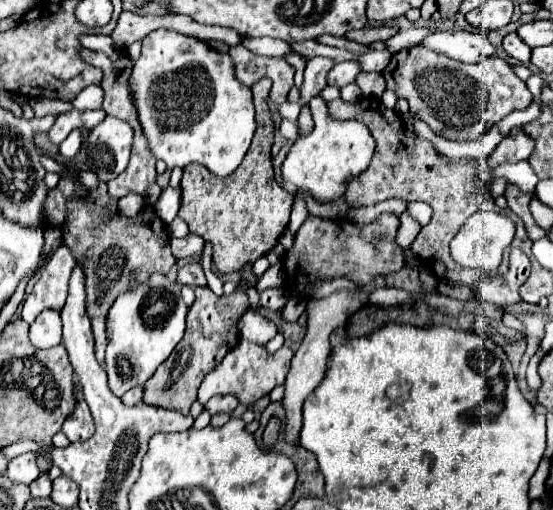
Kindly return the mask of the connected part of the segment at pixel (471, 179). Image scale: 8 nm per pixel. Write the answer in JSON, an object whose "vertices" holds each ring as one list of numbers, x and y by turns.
{"vertices":[[340,98,328,102,328,114,334,120,360,120,362,124,368,126,368,130,372,132,374,140,376,140,376,150,374,150,374,158,370,162,370,166,356,178,352,178,348,182,348,190,346,190,346,198,348,202,352,202,352,206,370,206,376,204,380,200,388,200,388,198,400,198,406,202,426,202,432,206,434,216,432,222,428,226,424,226,418,234,418,238,412,244,412,252,438,276,438,278,446,278,440,272,440,262,454,262,459,267,459,284,472,287,484,273,484,270,478,268,466,268,460,266,456,260,452,260,450,256,450,240,458,234,458,230,462,228,462,224,478,210,494,210,500,212,494,204,494,200,488,196,486,188,488,184,480,182,478,172,484,172,488,168,494,168,498,164,504,162,520,162,526,160,532,150,534,150,534,142,530,136,526,136,520,128,514,128,492,152,492,156,478,164,474,160,462,158,462,160,452,160,450,166,440,162,440,154,430,146,428,140,424,138,406,138,404,134,404,122,402,118,394,112,384,108,384,104,376,98,360,98,354,104,346,104]]}

